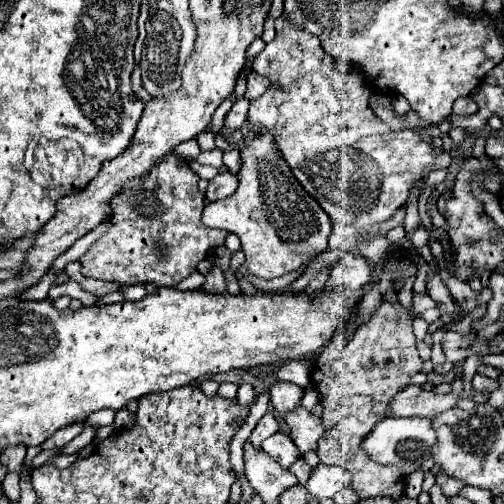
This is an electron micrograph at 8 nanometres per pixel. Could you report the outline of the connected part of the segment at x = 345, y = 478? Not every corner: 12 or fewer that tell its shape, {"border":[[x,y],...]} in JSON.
{"border":[[318,464],[308,492],[318,500],[334,498],[352,480],[340,466]]}

